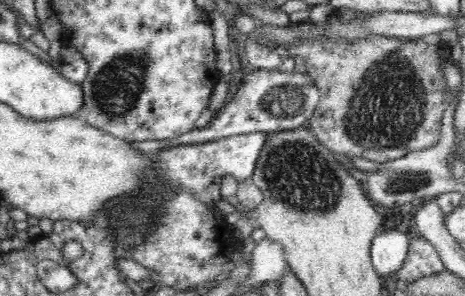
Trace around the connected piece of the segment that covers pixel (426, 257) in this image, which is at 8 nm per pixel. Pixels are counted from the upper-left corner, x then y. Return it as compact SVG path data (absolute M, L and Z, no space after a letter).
M415 236L409 239L407 256L400 269L393 273L390 280L415 280L445 270L437 249L425 237Z

